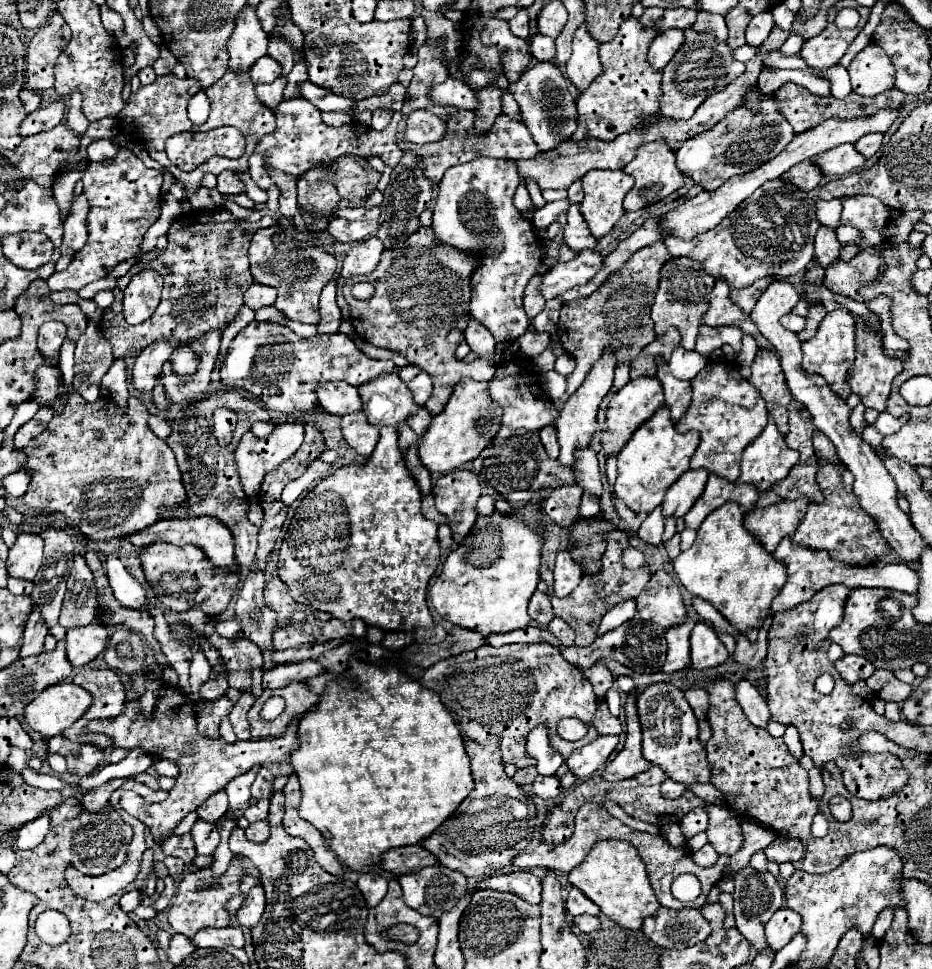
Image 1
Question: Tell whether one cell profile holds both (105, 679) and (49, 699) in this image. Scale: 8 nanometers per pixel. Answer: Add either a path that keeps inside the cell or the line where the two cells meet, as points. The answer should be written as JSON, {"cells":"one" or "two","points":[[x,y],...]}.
{"cells":"two","points":[[63,735],[63,731],[72,726],[76,720],[79,720],[92,705],[92,695],[85,688],[73,683]]}

